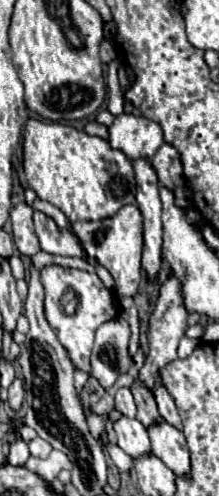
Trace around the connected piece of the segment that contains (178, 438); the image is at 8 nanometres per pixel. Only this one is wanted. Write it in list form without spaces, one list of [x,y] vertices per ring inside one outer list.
[[[154,425],[154,429],[148,429],[150,441],[152,441],[152,453],[160,457],[168,469],[174,471],[178,477],[190,475],[190,451],[184,435],[174,429],[172,425]]]

